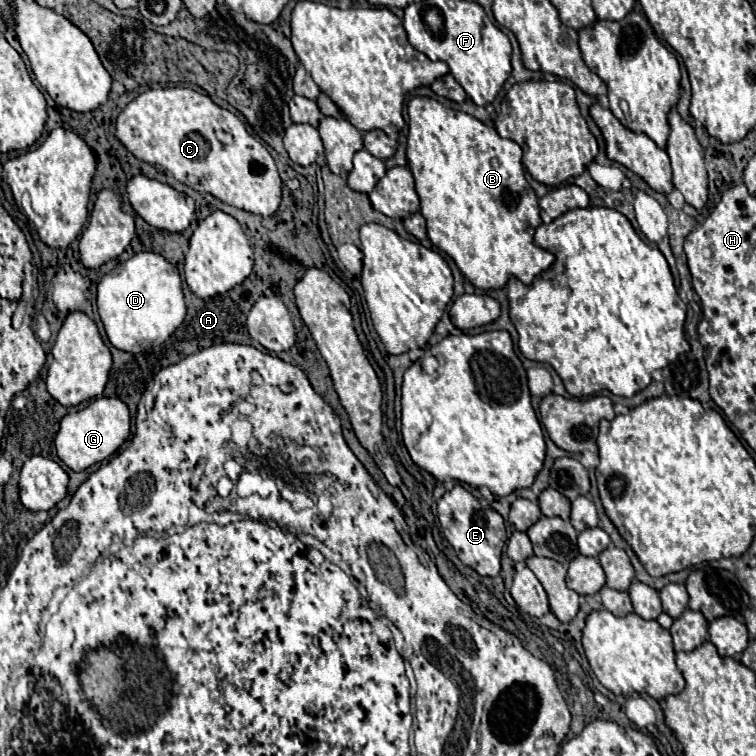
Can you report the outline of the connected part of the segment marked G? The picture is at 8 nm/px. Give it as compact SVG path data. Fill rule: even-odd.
M96 398L88 406L72 410L62 418L54 444L58 458L74 472L80 472L92 464L110 458L126 442L128 436L130 436L128 406L120 398Z

